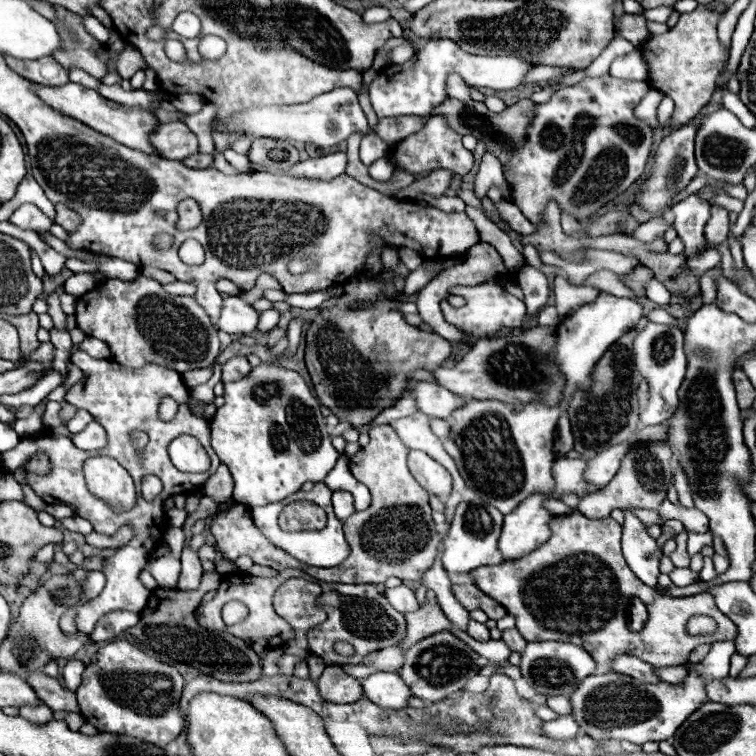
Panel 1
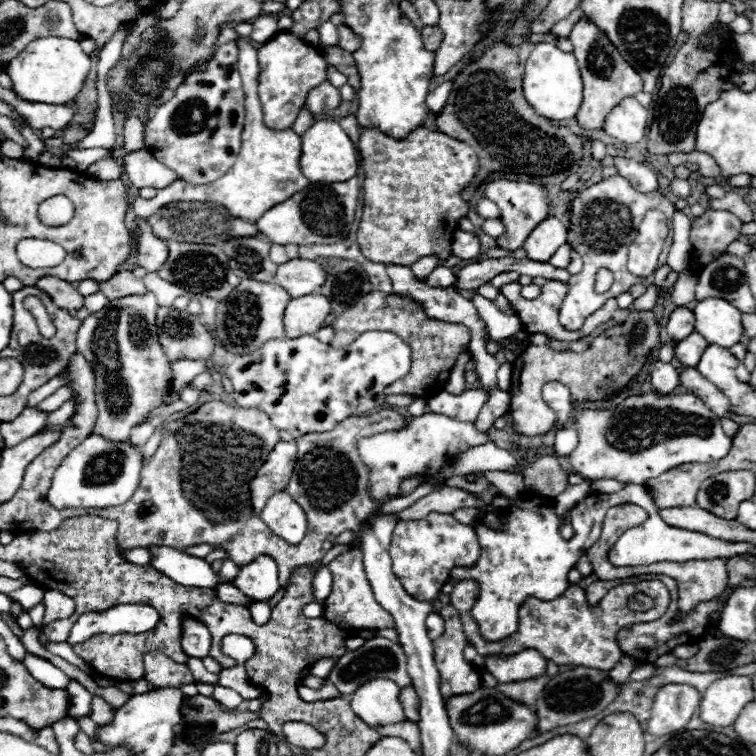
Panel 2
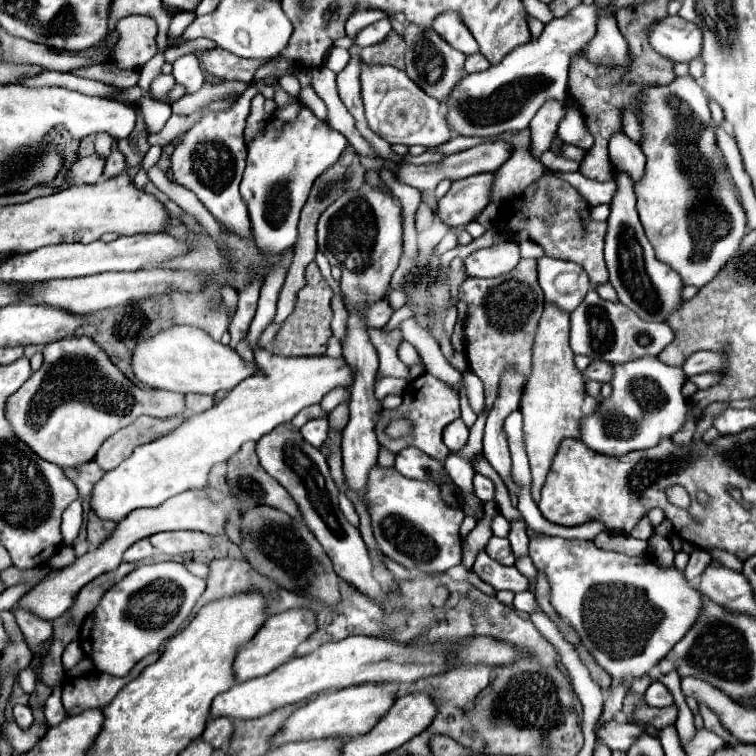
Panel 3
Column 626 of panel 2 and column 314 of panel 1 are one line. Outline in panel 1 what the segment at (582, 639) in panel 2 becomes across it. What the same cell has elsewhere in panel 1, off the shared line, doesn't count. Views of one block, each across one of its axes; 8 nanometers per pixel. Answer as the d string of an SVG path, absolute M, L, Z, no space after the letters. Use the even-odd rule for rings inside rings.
M304 578L286 580L274 594L273 606L276 613L290 622L294 628L294 638L286 642L284 652L296 656L308 656L306 632L325 622L326 612L316 608L316 598L322 594L318 584L312 584Z

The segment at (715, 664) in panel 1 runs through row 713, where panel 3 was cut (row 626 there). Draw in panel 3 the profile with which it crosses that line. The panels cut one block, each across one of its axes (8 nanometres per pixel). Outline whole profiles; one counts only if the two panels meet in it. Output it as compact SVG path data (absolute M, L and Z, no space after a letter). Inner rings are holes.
M536 534L530 538L530 558L538 572L546 574L550 584L550 604L554 610L578 632L584 648L616 682L632 684L636 678L646 676L672 652L702 614L702 594L688 584L684 572L674 566L662 568L646 554L626 556L604 552L590 540L564 540Z

